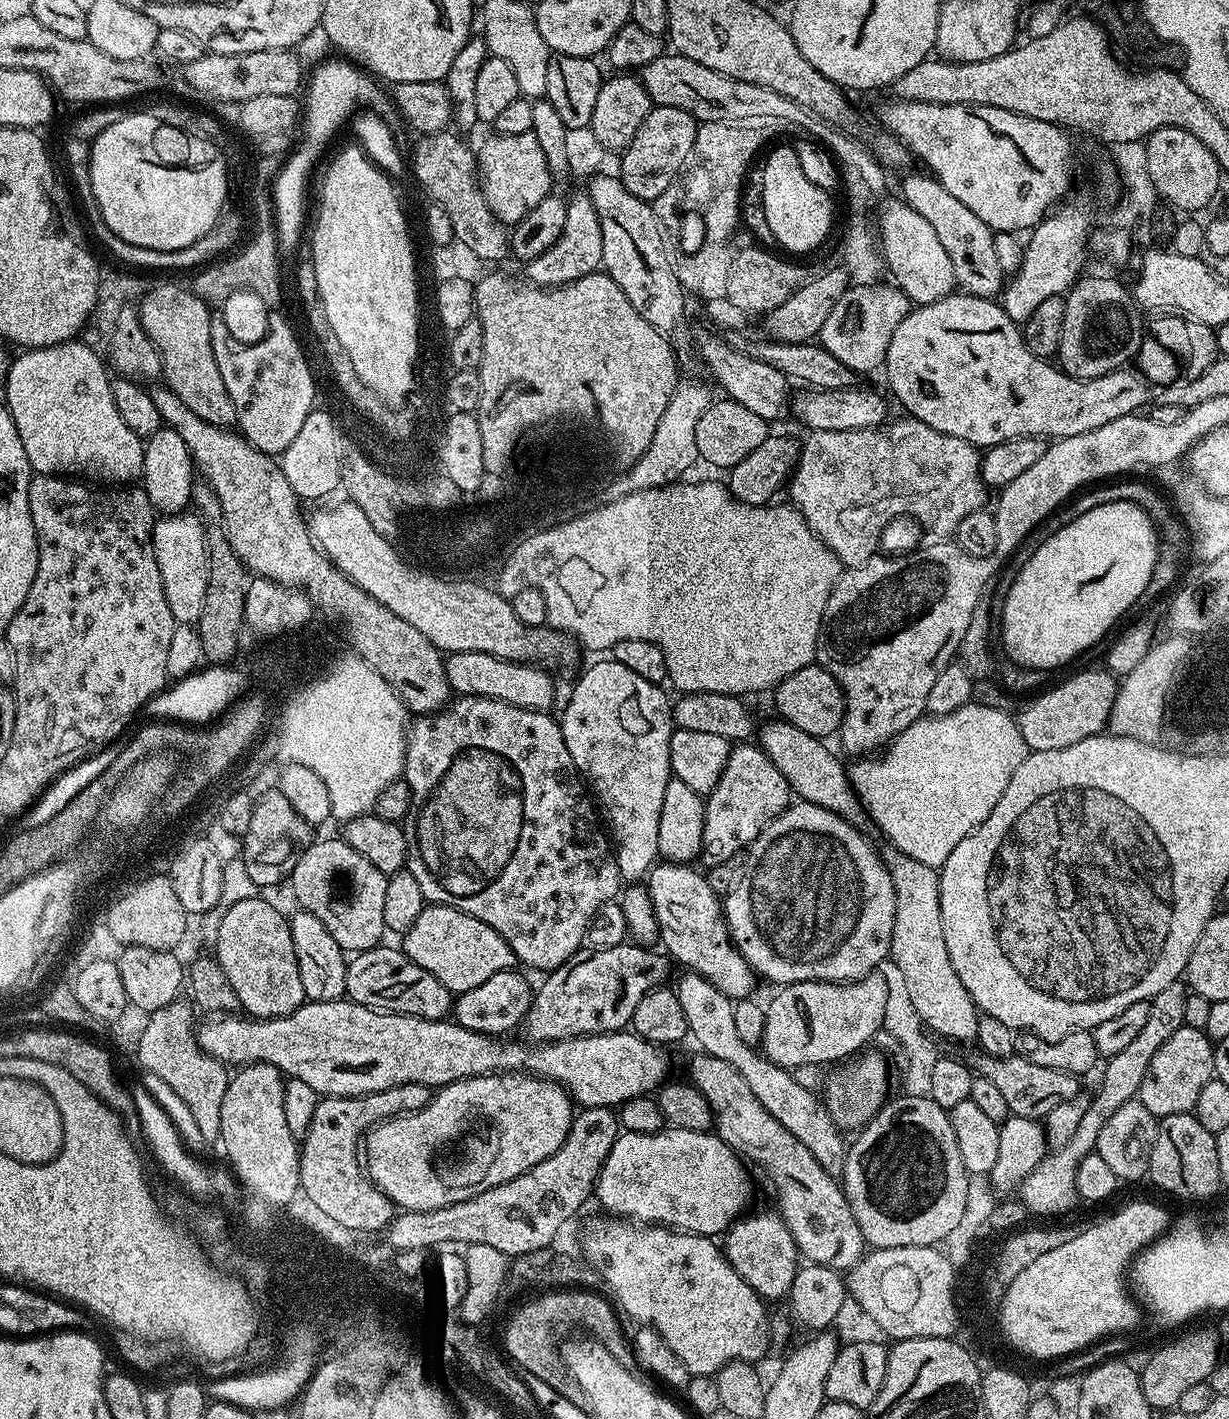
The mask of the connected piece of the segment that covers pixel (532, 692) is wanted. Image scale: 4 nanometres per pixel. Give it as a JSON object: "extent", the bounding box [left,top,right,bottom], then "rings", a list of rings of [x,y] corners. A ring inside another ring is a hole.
{"extent":[446,652,556,712],"rings":[[[449,652],[446,667],[448,684],[456,696],[485,696],[505,700],[519,708],[532,708],[536,712],[548,712],[556,700],[553,673],[535,664],[519,664],[481,652]]]}

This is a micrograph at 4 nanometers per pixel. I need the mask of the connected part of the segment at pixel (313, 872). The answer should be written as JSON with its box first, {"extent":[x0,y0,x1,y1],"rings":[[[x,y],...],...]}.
{"extent":[290,838,388,954],"rings":[[[343,838],[336,840],[320,840],[308,845],[304,853],[298,858],[290,877],[292,892],[296,895],[296,900],[303,911],[316,915],[337,942],[337,946],[345,953],[355,954],[365,952],[371,948],[377,947],[380,940],[386,936],[386,929],[382,922],[382,910],[384,909],[386,899],[386,882],[388,877],[374,866],[374,862],[362,858],[358,850],[351,848]]]}

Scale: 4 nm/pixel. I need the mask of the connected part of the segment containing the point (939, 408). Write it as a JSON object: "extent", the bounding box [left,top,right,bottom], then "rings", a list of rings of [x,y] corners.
{"extent":[882,294,1153,450],"rings":[[[953,294],[944,296],[933,304],[922,304],[913,307],[905,316],[900,325],[890,333],[888,338],[888,349],[882,361],[882,368],[888,371],[888,384],[896,395],[896,400],[905,408],[907,415],[913,420],[921,420],[926,426],[938,430],[942,434],[950,434],[954,438],[962,438],[966,442],[975,444],[977,449],[987,450],[995,444],[1001,444],[1007,440],[1020,440],[1023,436],[1038,436],[1041,438],[1059,438],[1062,436],[1073,436],[1074,434],[1086,434],[1086,430],[1098,430],[1098,426],[1106,426],[1106,422],[1114,422],[1114,418],[1131,416],[1139,413],[1144,403],[1147,405],[1153,399],[1153,385],[1149,384],[1143,371],[1131,372],[1131,367],[1117,368],[1106,376],[1099,376],[1093,380],[1079,380],[1069,376],[1055,363],[1033,354],[1026,346],[1024,333],[1021,325],[1014,323],[1008,317],[1003,303],[987,296],[969,296],[967,294]]]}

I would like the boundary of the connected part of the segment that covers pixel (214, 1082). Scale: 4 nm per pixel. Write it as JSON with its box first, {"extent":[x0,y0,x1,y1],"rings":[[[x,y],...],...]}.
{"extent":[134,998,230,1142],"rings":[[[177,998],[149,1013],[149,1021],[136,1046],[134,1058],[148,1071],[149,1077],[157,1076],[170,1084],[174,1093],[186,1102],[194,1114],[206,1140],[212,1142],[220,1135],[220,1107],[226,1095],[230,1072],[219,1060],[201,1050],[196,1040],[196,1028],[192,1024],[193,1005],[188,1002],[183,1004],[182,1001]]]}

